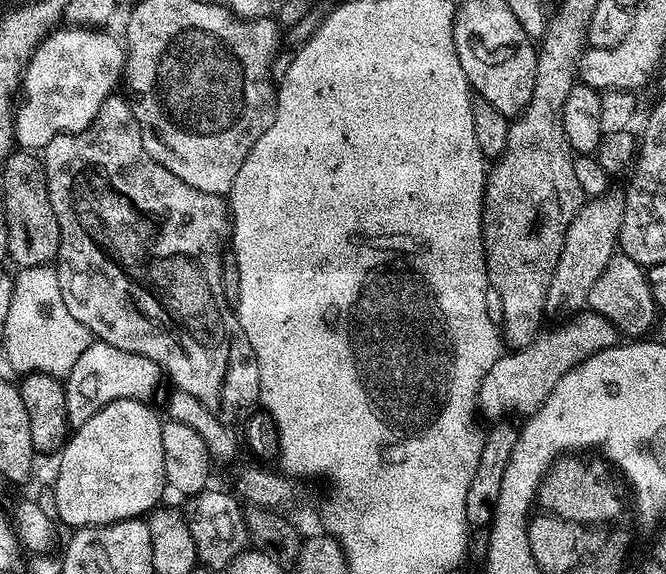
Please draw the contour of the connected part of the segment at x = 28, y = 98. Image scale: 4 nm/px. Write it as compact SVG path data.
M60 26L60 27L57 27L55 30L49 32L48 35L44 37L44 40L41 41L41 43L39 45L37 45L32 56L29 57L29 59L28 59L27 66L25 66L25 68L24 68L24 74L22 77L22 87L19 89L18 103L15 105L15 108L14 108L14 140L15 140L15 143L17 145L19 145L19 147L21 149L24 149L24 150L43 150L43 148L46 145L48 145L49 142L55 138L55 136L73 136L73 135L75 135L76 132L85 132L87 130L87 128L90 127L90 125L94 122L94 118L98 114L98 110L102 110L102 104L104 102L106 102L106 98L110 95L113 95L113 93L115 93L117 91L116 83L118 85L121 83L121 80L122 80L122 77L124 74L124 62L126 59L126 48L125 48L125 45L123 43L121 43L121 41L119 44L119 42L116 41L115 38L112 37L110 33L104 32L104 31L108 31L108 30L101 30L99 27L96 27L96 26Z

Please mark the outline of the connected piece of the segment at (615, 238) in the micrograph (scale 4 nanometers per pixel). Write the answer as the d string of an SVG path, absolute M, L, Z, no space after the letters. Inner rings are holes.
M605 194L596 199L585 199L584 204L574 214L574 222L570 222L570 230L566 230L566 242L562 246L562 254L558 258L558 266L554 266L554 278L550 278L550 290L546 290L545 317L552 322L563 322L588 308L588 295L598 282L602 270L610 262L612 256L617 255L624 217L624 201L619 195Z

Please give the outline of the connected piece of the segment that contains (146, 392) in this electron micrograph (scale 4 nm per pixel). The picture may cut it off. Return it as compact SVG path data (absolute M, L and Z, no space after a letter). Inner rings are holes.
M93 342L86 350L82 350L82 358L74 362L74 370L70 370L64 384L68 423L73 429L81 428L110 402L151 401L150 398L155 394L160 380L162 381L160 368L145 356L118 350L118 346Z

